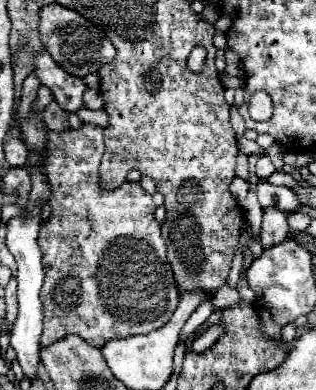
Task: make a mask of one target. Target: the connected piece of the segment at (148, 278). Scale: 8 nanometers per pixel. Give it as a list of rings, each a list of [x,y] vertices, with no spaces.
[[[83,123],[79,129],[65,129],[63,133],[49,131],[49,147],[47,149],[49,149],[49,155],[47,155],[45,173],[47,173],[49,183],[51,183],[51,195],[49,195],[51,219],[41,225],[41,233],[39,233],[39,247],[43,251],[43,267],[45,267],[45,283],[43,283],[43,289],[41,289],[41,301],[43,301],[45,317],[43,317],[43,335],[41,335],[39,345],[49,347],[49,345],[61,341],[65,335],[79,335],[89,345],[101,349],[111,339],[123,339],[123,337],[137,335],[137,333],[151,333],[151,331],[163,327],[177,309],[179,289],[177,289],[177,283],[175,283],[175,277],[173,277],[173,269],[167,263],[167,245],[165,245],[165,239],[161,237],[161,225],[155,221],[155,209],[157,207],[153,203],[153,197],[149,193],[145,193],[139,183],[127,183],[125,181],[115,191],[105,191],[105,189],[99,187],[99,163],[101,163],[101,153],[103,153],[103,129],[101,127]]]

